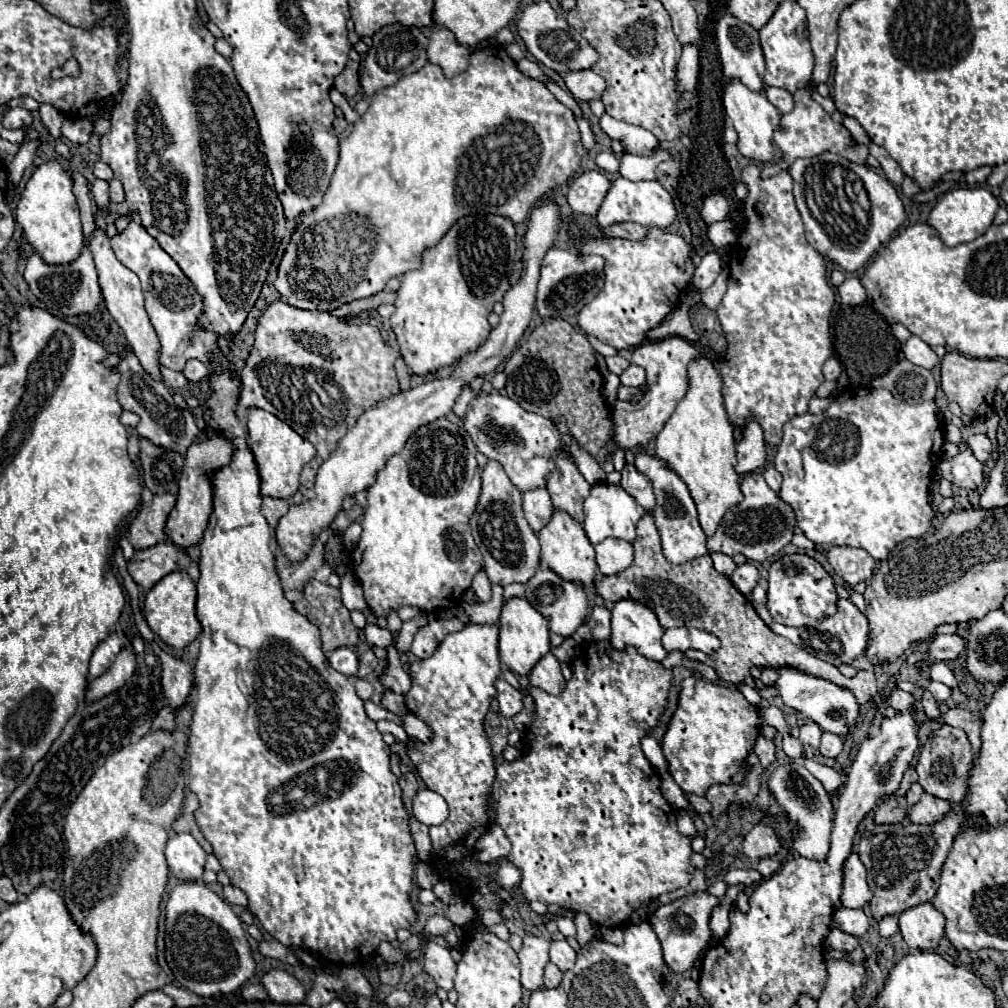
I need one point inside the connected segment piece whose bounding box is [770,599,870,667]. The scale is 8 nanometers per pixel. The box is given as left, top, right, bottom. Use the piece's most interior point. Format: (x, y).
(849, 628)

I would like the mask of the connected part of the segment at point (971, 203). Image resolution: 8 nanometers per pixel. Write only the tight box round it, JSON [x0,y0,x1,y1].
[928,187,998,247]

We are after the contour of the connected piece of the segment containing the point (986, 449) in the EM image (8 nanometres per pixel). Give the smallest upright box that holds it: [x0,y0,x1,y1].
[966,435,992,463]

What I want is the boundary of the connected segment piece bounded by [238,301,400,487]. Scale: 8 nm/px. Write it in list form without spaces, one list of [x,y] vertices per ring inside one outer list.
[[[276,301],[268,305],[268,309],[258,319],[254,337],[254,347],[240,375],[242,391],[238,405],[242,411],[246,407],[258,407],[276,415],[316,447],[316,457],[302,469],[300,477],[302,485],[312,487],[322,461],[330,457],[330,453],[338,447],[338,441],[346,435],[346,431],[356,425],[358,417],[368,407],[372,407],[372,403],[378,403],[380,399],[392,397],[400,391],[394,371],[394,361],[396,357],[400,357],[400,353],[396,347],[390,347],[382,341],[380,331],[374,325],[350,325],[344,319],[334,317],[330,313],[316,309],[304,311],[292,307],[286,301]]]

